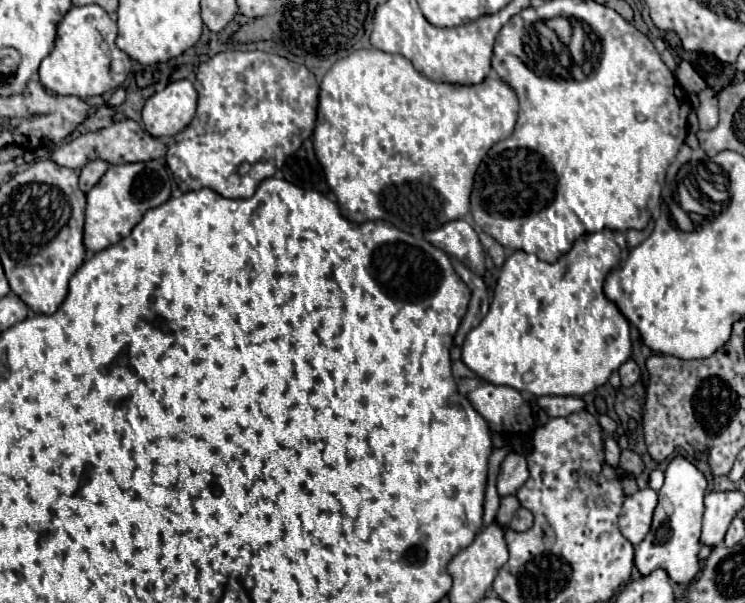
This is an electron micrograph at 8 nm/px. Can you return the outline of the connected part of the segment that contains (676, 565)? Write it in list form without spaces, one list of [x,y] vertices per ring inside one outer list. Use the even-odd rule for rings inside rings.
[[[677,455],[669,459],[665,469],[665,483],[657,491],[657,507],[653,511],[653,523],[647,537],[635,547],[635,565],[641,575],[649,575],[657,567],[665,569],[675,583],[687,585],[699,573],[697,553],[701,549],[701,519],[703,519],[703,497],[707,489],[707,479],[695,463]]]

